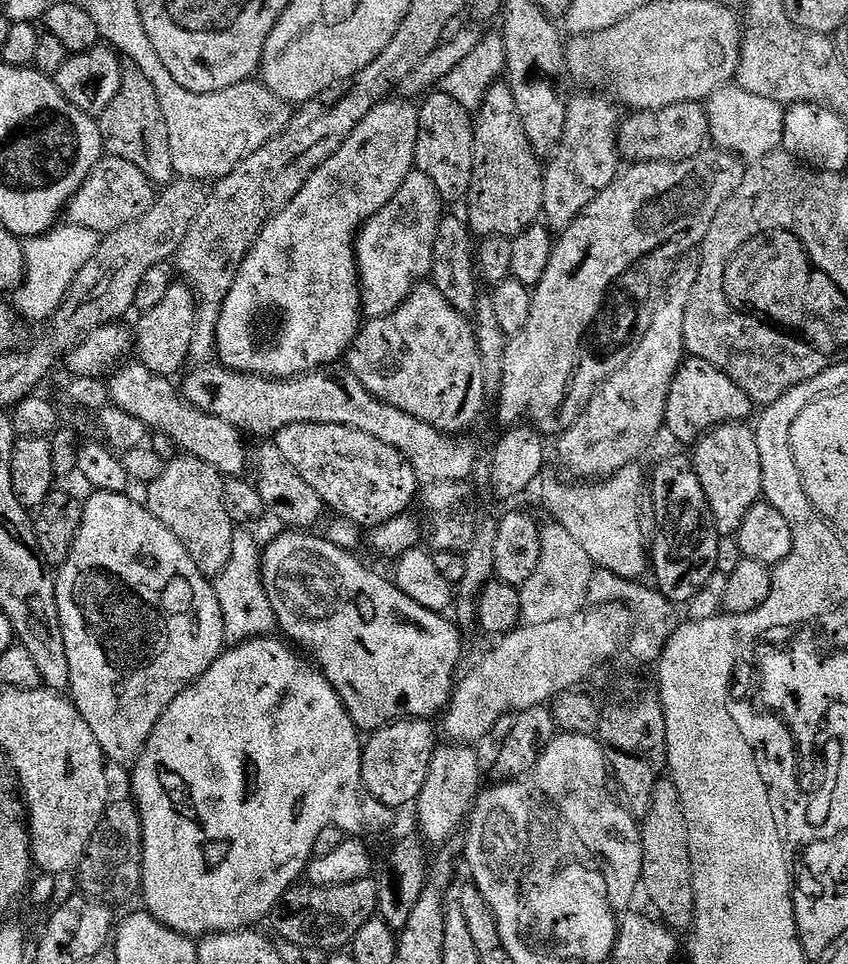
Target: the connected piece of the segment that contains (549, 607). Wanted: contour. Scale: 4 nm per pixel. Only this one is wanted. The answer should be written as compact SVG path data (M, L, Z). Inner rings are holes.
M550 522L545 529L543 527L540 539L542 550L536 570L519 589L521 621L532 626L563 620L582 612L587 607L590 584L596 571L586 550L560 523Z

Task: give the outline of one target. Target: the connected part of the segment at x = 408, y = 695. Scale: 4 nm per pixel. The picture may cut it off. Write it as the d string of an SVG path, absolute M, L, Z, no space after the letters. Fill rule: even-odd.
M284 530L277 540L272 541L268 548L267 546L262 552L262 571L265 590L271 598L271 604L275 612L277 627L283 630L282 633L291 643L296 642L301 649L308 649L308 653L317 663L325 676L380 676L380 688L364 688L364 698L368 704L374 706L374 710L378 712L396 711L403 709L408 700L408 709L413 714L428 714L424 712L438 712L441 713L447 704L451 701L453 689L456 684L456 677L454 674L460 664L462 658L462 642L460 634L455 626L450 624L441 613L430 611L426 609L414 599L408 597L404 591L388 579L384 580L370 569L366 568L358 559L355 553L349 553L344 549L330 543L323 535L308 536L307 531L304 530Z

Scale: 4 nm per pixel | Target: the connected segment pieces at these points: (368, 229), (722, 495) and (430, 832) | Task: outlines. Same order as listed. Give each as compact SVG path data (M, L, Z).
M417 170L412 171L402 182L398 194L378 210L361 227L354 245L356 250L356 267L358 269L358 283L362 289L362 312L368 320L377 320L396 312L412 289L425 279L424 276L433 271L436 241L440 235L440 221L442 219L442 199L434 182L426 174Z
M744 422L722 424L705 433L695 448L693 471L703 484L716 532L724 538L735 537L748 510L759 503L763 495L764 470L755 429Z
M452 742L447 745L439 745L433 752L427 780L416 799L420 828L425 836L423 839L429 845L444 844L457 832L467 812L473 809L481 787L482 772L475 749Z

